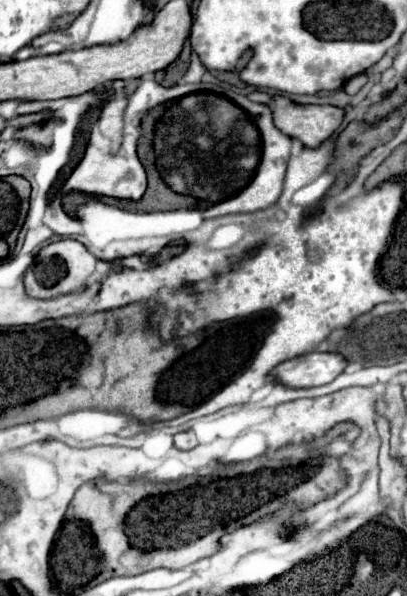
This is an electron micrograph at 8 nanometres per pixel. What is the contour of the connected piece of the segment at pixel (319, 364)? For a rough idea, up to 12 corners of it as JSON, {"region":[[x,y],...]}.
{"region":[[307,353],[275,367],[287,387],[331,383],[349,361],[341,353]]}

